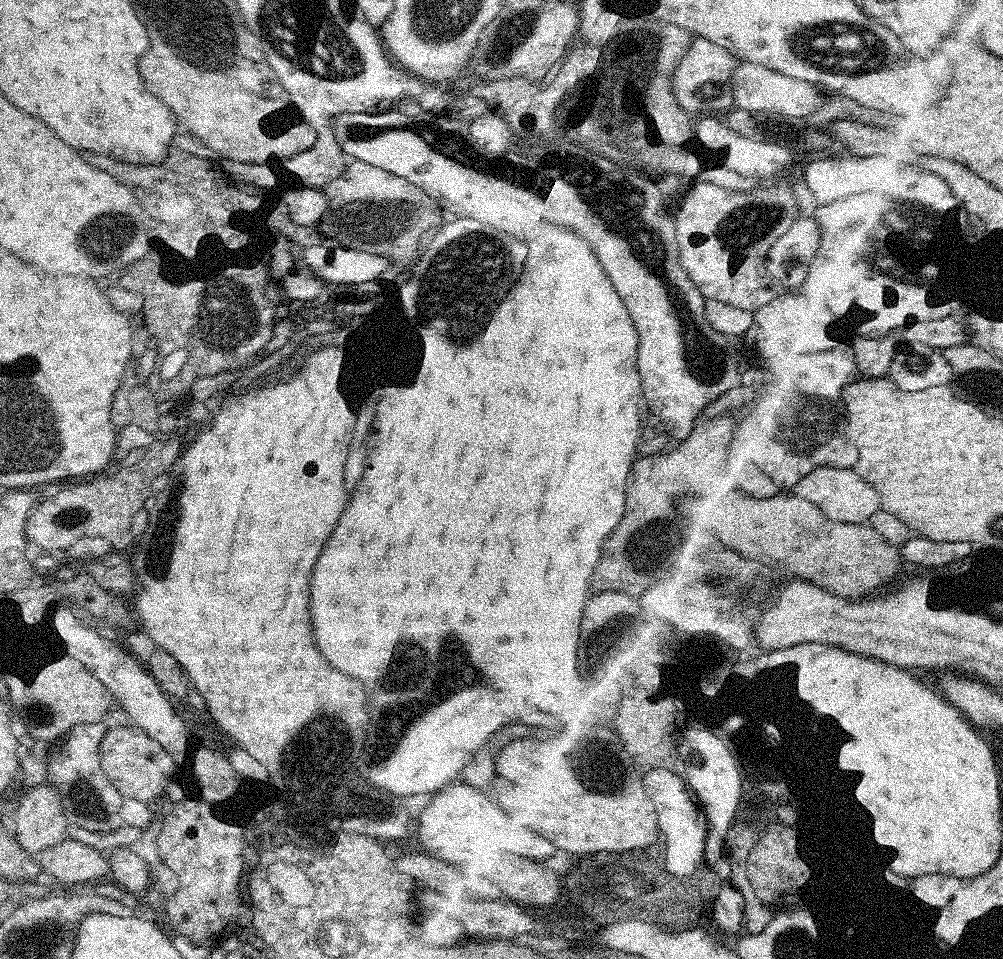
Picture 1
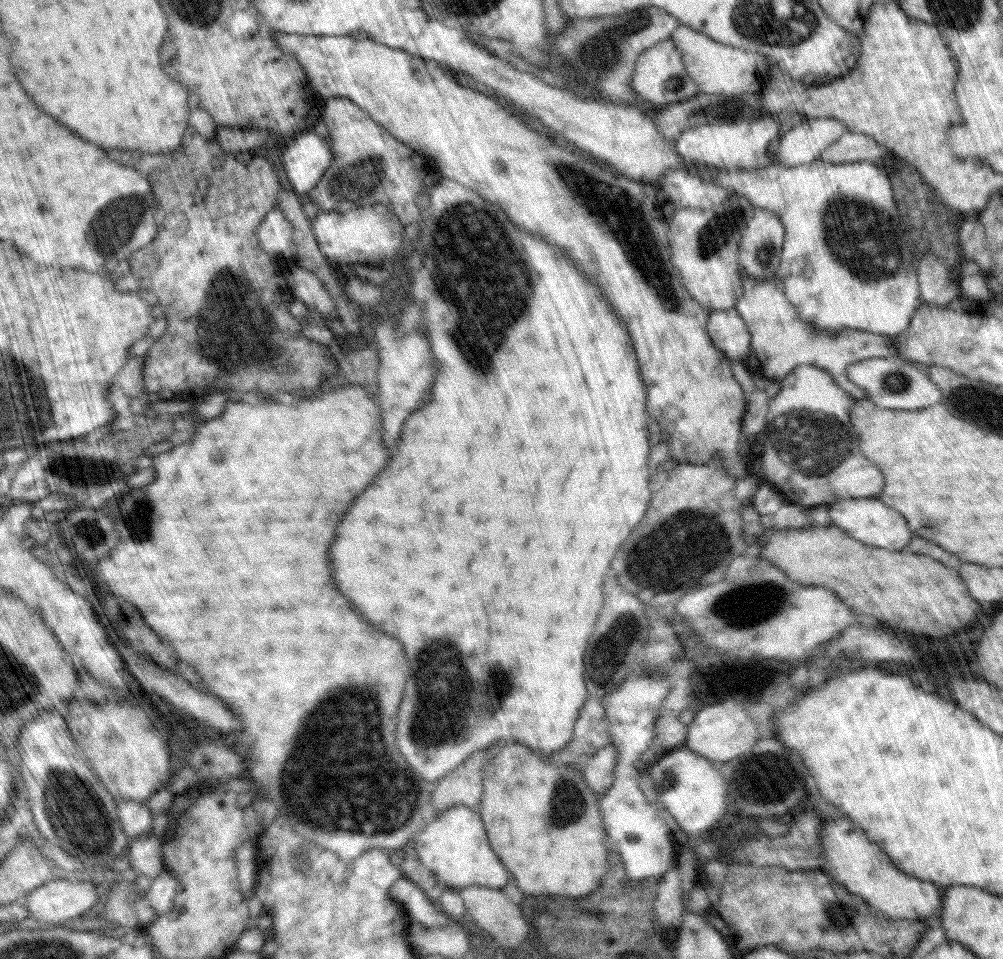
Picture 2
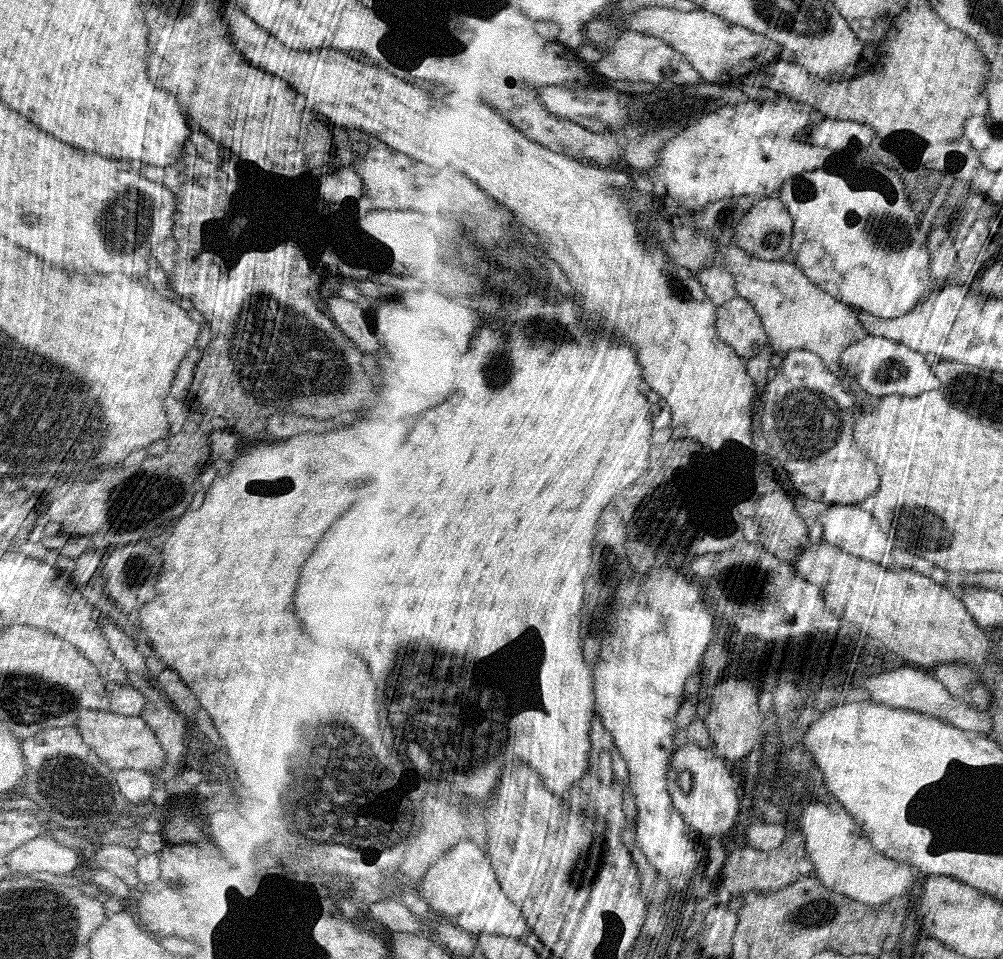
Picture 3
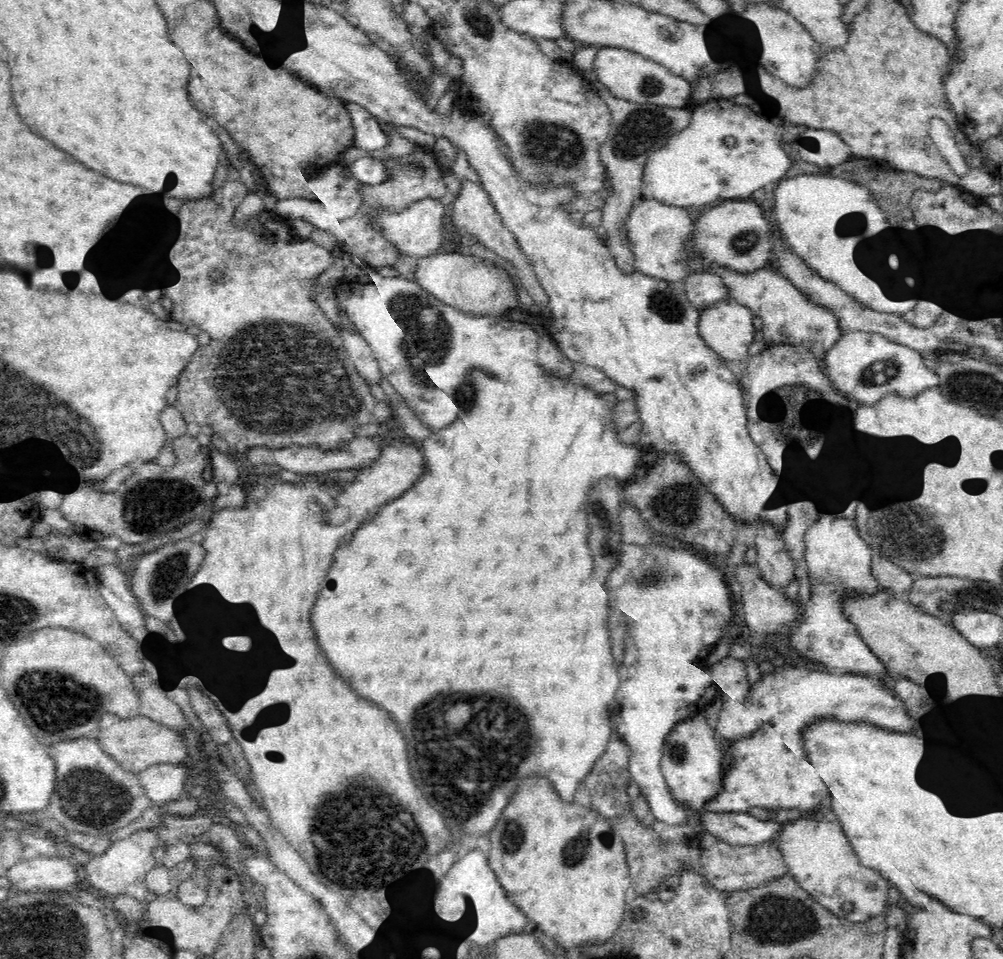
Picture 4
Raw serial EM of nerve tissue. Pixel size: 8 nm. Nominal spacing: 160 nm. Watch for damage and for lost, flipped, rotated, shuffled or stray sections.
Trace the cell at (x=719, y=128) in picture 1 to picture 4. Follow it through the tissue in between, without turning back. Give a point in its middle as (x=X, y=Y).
(x=726, y=153)

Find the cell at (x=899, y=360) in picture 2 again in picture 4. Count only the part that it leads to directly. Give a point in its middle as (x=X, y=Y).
(x=863, y=365)

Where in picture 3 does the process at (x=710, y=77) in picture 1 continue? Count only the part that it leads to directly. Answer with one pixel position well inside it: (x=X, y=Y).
(x=637, y=57)

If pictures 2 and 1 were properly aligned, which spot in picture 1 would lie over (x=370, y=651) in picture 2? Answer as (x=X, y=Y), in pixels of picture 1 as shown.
(x=330, y=706)

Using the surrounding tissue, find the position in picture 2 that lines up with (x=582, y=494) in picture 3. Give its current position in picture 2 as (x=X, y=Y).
(x=581, y=534)

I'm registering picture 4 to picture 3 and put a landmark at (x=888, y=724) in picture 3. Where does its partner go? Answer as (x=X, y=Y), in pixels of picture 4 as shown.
(x=859, y=727)

